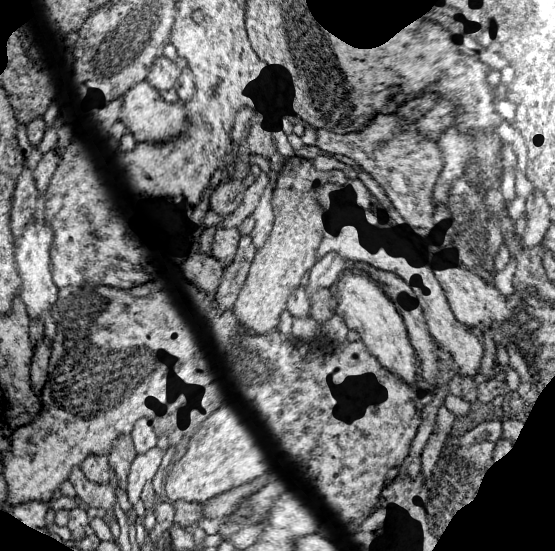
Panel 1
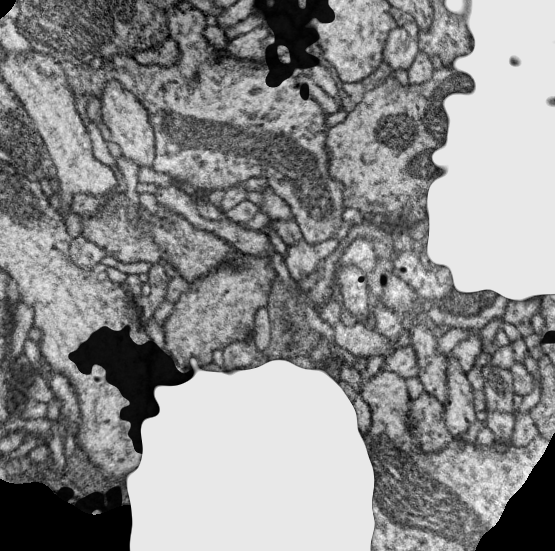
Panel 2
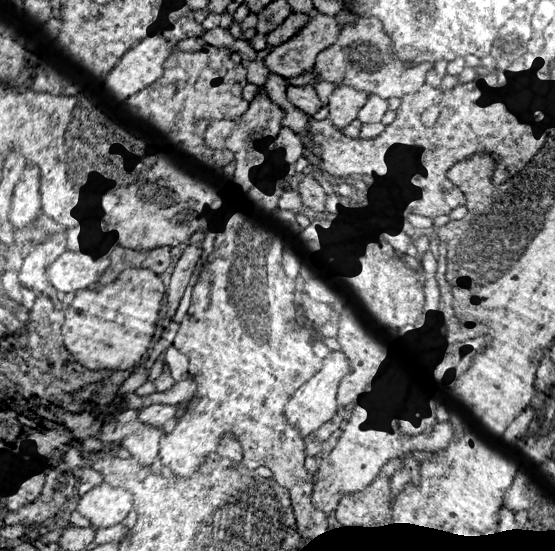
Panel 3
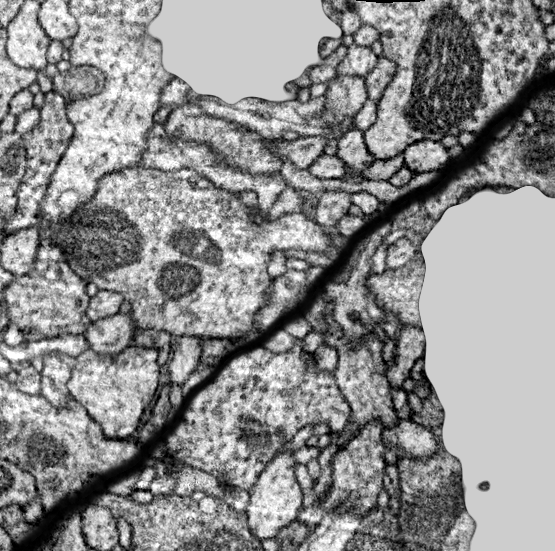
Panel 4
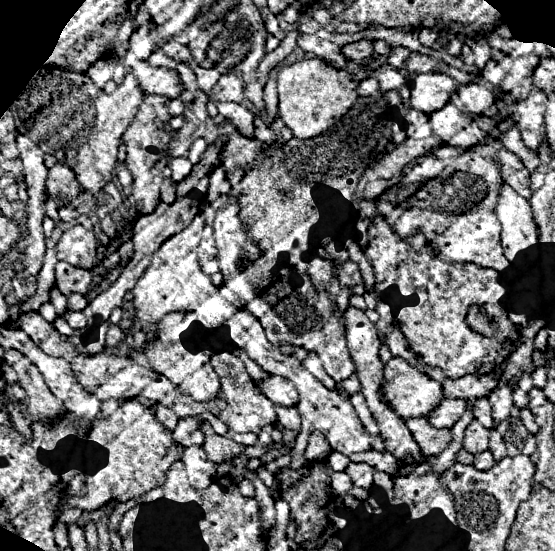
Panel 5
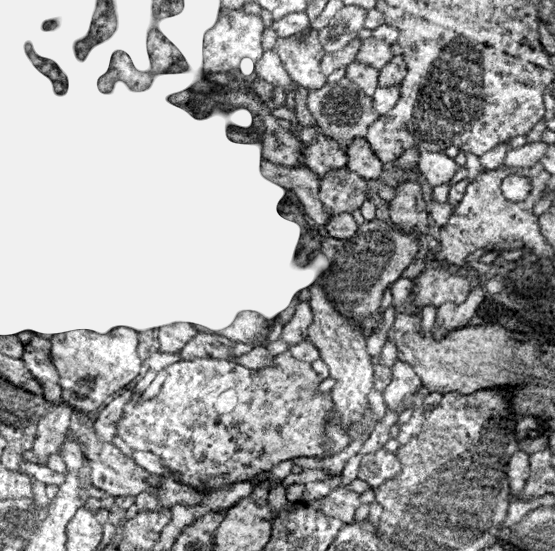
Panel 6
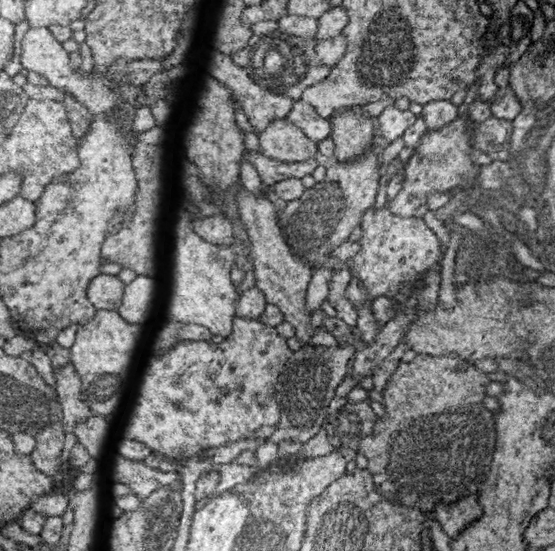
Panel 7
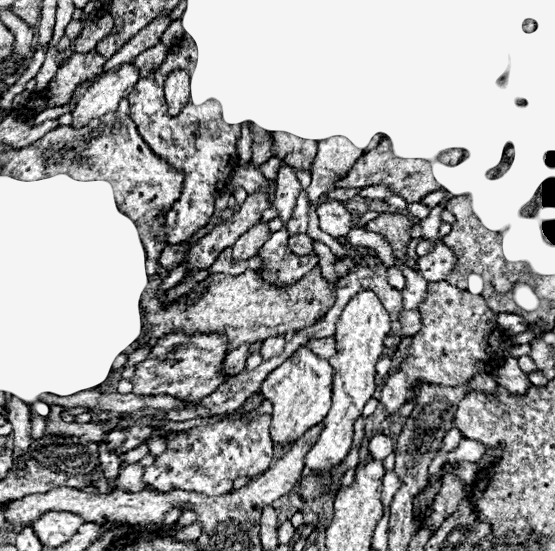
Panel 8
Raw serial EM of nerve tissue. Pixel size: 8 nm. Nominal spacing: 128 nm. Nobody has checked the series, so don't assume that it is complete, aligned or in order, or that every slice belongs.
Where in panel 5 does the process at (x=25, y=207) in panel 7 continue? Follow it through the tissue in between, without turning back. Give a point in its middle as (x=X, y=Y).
(x=476, y=98)

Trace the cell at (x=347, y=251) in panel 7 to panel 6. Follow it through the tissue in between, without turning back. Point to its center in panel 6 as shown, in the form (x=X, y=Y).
(x=402, y=290)

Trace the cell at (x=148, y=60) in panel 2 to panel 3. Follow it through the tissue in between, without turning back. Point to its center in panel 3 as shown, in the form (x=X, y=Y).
(x=230, y=449)

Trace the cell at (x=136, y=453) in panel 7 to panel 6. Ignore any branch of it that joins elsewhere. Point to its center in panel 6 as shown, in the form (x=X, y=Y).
(x=153, y=466)

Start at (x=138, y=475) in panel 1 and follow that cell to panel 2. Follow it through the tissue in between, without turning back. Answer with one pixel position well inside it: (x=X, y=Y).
(x=401, y=46)

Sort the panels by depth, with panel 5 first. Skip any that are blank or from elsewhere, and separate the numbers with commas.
5, 8, 1, 3, 2, 4, 6, 7

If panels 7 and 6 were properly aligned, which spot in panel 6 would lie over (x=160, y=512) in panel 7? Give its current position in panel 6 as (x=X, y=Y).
(x=173, y=534)

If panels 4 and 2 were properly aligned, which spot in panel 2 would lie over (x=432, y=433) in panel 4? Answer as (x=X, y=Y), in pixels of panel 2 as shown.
(x=90, y=261)

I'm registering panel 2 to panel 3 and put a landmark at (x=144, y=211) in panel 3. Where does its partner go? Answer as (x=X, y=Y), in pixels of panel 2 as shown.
(x=400, y=106)

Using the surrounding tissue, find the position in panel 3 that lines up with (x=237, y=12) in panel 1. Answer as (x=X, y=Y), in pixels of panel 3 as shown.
(x=470, y=141)

